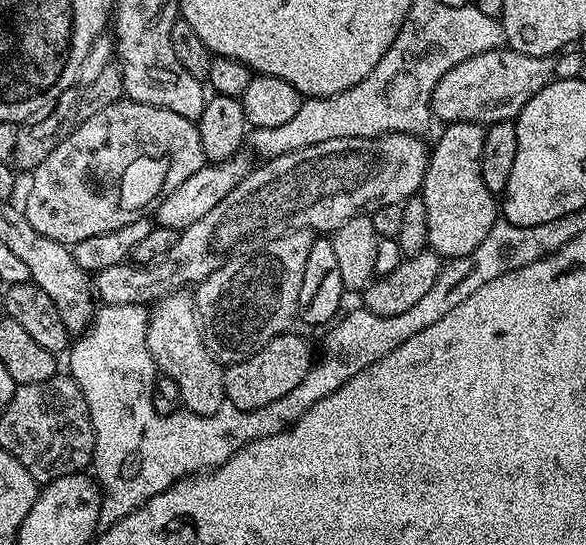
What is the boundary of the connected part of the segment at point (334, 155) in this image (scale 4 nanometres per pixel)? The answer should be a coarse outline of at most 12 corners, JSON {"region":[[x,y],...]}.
{"region":[[408,133],[259,162],[172,257],[97,272],[97,298],[150,305],[241,243],[333,233],[421,192]]}

